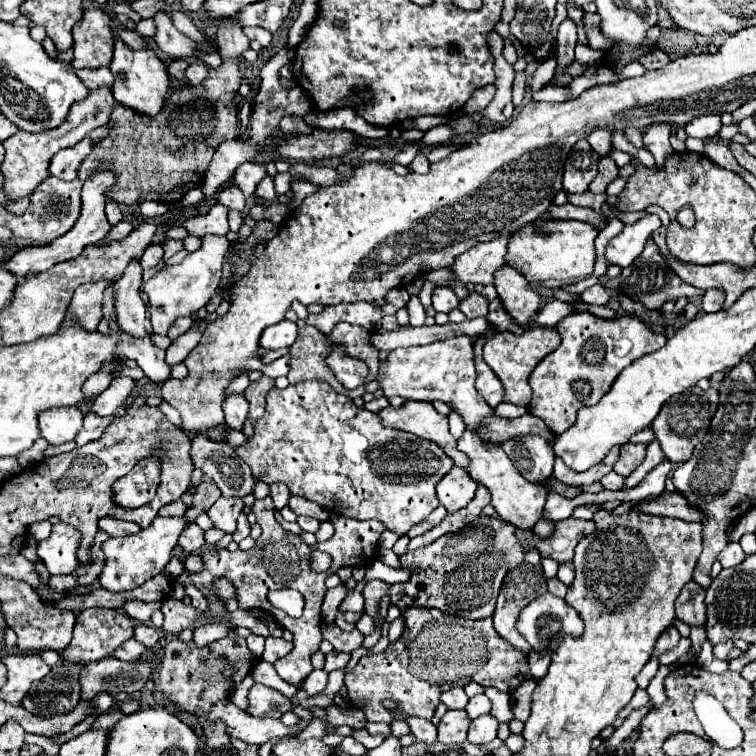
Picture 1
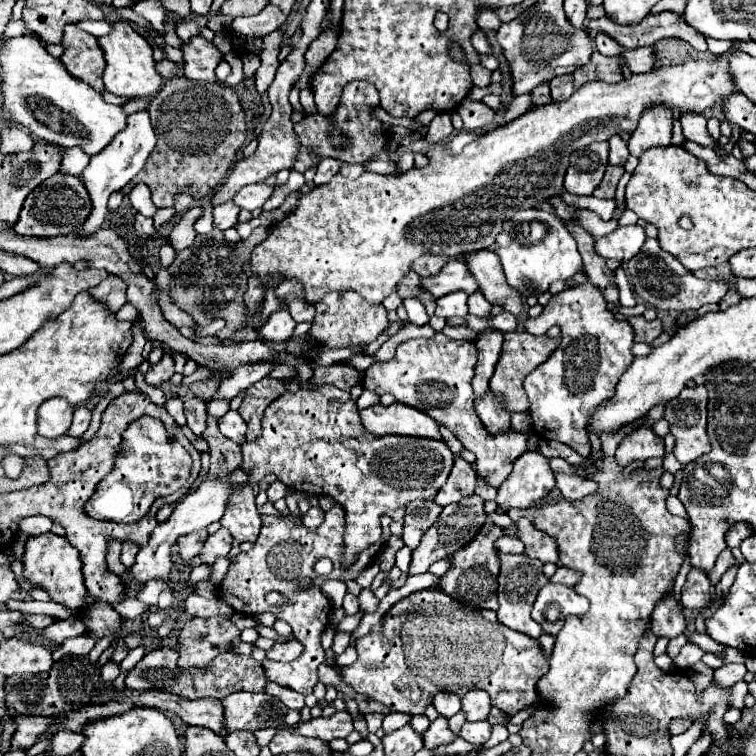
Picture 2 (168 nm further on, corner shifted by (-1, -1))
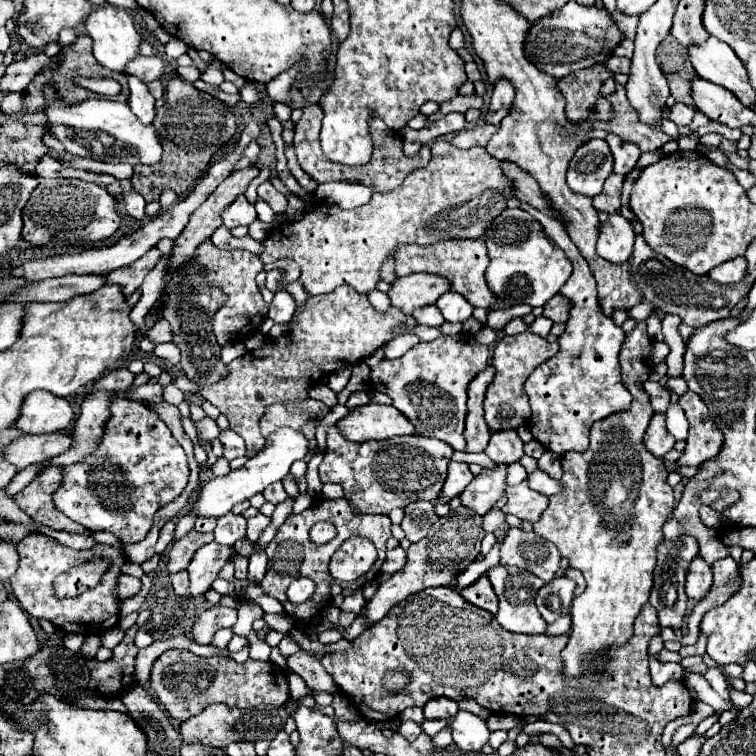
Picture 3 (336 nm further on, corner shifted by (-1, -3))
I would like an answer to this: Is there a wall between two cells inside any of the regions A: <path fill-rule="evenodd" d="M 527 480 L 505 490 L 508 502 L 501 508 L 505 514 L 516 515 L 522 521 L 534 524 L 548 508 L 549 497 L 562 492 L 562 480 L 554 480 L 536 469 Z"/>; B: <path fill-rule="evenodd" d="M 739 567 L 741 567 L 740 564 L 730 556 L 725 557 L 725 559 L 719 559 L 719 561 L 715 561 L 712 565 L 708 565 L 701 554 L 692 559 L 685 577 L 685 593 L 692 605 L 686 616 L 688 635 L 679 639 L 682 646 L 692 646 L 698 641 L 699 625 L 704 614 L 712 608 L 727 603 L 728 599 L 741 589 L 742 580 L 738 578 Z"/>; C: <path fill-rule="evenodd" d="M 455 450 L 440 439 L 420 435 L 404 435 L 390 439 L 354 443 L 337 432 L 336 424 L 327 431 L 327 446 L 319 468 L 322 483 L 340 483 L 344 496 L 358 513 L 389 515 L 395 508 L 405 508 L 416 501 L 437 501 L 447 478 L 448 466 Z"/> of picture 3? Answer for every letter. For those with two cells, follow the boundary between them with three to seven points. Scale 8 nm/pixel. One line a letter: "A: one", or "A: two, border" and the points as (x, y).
A: two, border (527, 480), (528, 485), (532, 489), (541, 492), (548, 498)
B: two, border (711, 565), (712, 584), (701, 599), (692, 603)
C: one

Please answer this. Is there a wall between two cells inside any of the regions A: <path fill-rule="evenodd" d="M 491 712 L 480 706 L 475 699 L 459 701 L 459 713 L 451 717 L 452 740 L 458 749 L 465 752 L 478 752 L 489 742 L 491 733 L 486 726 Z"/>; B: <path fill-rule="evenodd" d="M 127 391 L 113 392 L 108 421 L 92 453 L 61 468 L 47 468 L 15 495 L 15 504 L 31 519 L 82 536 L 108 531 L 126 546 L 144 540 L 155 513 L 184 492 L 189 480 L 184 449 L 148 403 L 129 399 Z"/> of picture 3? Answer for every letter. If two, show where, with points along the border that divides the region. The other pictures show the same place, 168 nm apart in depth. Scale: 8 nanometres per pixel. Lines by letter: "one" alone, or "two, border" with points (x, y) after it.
A: two, border (459, 710), (472, 712), (485, 720)
B: two, border (61, 468), (59, 484), (51, 494), (52, 503), (66, 516), (82, 524), (89, 532)

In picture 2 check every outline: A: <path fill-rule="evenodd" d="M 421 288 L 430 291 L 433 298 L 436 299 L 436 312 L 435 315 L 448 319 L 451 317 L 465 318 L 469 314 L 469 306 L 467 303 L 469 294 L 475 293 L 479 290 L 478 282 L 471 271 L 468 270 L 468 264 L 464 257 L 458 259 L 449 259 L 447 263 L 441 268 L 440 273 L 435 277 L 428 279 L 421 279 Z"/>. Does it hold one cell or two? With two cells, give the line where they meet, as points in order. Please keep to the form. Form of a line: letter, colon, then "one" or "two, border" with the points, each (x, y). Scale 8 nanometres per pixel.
A: two, border (468, 294), (464, 290), (456, 290), (439, 296), (436, 299)

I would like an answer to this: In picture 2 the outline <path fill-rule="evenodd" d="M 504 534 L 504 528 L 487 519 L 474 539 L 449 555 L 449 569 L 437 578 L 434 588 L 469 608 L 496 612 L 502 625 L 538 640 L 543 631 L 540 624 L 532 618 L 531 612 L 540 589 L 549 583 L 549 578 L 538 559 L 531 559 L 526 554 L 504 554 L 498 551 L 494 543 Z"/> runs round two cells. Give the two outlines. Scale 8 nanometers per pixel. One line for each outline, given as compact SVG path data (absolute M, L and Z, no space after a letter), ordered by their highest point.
M487 519L484 525L477 531L476 537L469 540L468 544L457 549L449 555L449 569L437 578L437 585L434 588L442 591L449 598L456 599L459 603L469 606L469 608L489 609L497 611L499 602L497 597L498 577L500 574L501 560L494 543L503 537L505 529Z
M500 552L499 557L501 560L497 590L499 608L495 611L498 621L513 631L517 631L517 633L538 640L543 631L540 624L532 618L531 612L540 589L549 583L549 578L542 570L543 564L538 559L531 559L526 554L504 554Z

